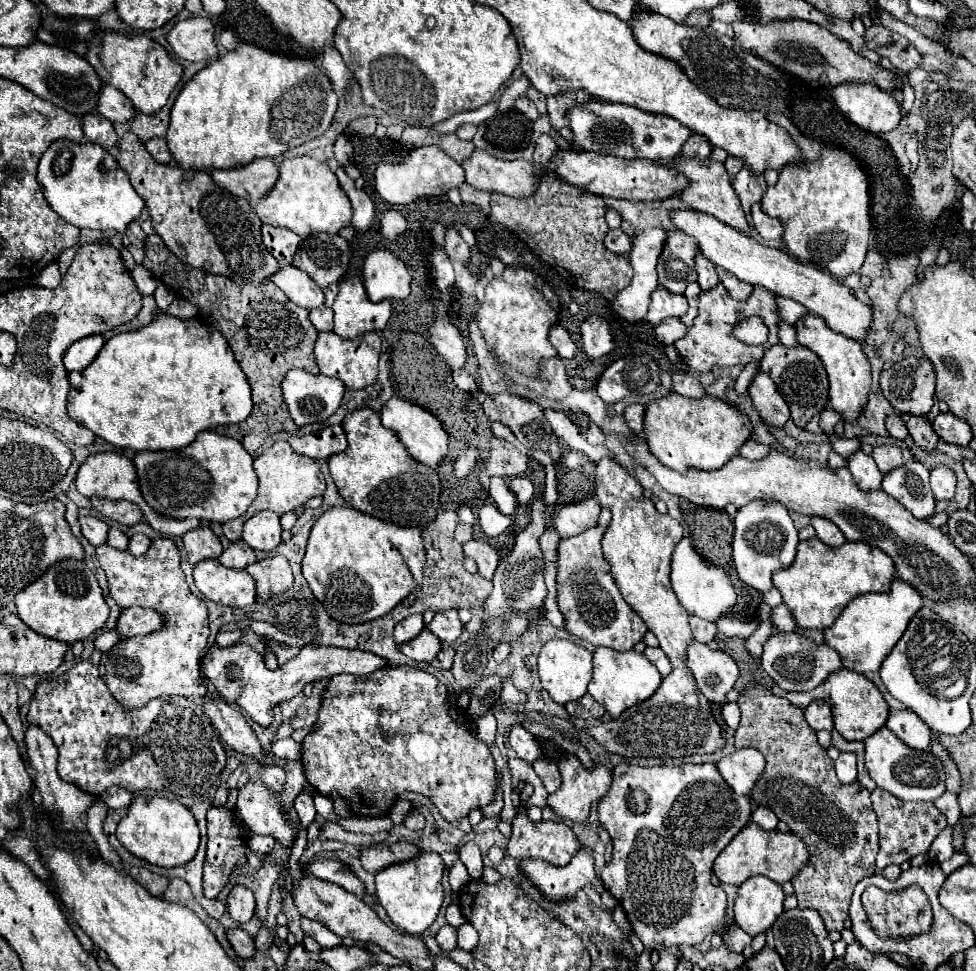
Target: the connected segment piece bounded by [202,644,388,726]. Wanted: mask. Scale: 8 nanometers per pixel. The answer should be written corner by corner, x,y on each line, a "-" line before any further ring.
234,644
230,648
212,646
210,652
202,660
202,672
216,686
218,694
228,704
238,704
248,712
248,716
260,726
268,726
272,722
272,710
278,702
292,698
304,690
306,684
322,678
332,678
336,674
352,674
352,676
368,676
380,668
386,668
388,660
380,660
380,656
372,656
364,650
346,650
332,646
314,646
306,644
300,654
288,662
288,668
268,670
264,666
262,656
244,644

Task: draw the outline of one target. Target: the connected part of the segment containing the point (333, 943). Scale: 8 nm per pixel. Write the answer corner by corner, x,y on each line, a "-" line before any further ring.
302,918
302,930
304,930
304,934
312,936
322,948
336,948
342,944
342,940
334,932
330,932
328,928
324,928
324,924
320,924
320,922

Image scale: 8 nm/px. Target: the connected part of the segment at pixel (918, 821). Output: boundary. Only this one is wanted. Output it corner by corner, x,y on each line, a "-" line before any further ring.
876,788
872,792
872,804
880,826
880,852
876,856
878,870
924,854
930,848
932,840
946,828
946,816
936,812
936,806
932,802
902,802
882,788

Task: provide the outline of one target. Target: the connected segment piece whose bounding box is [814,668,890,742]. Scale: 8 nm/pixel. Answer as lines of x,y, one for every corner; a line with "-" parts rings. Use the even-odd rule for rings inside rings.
838,670
834,672
824,686
818,686
814,690
816,696
824,696
826,702
830,702
832,706
832,716
834,716
834,728
840,732
842,738
846,740
866,740
868,736
872,736
878,728
882,728
888,720
888,704
884,700
884,696
880,694
880,690
864,676
864,674
856,674
852,670

